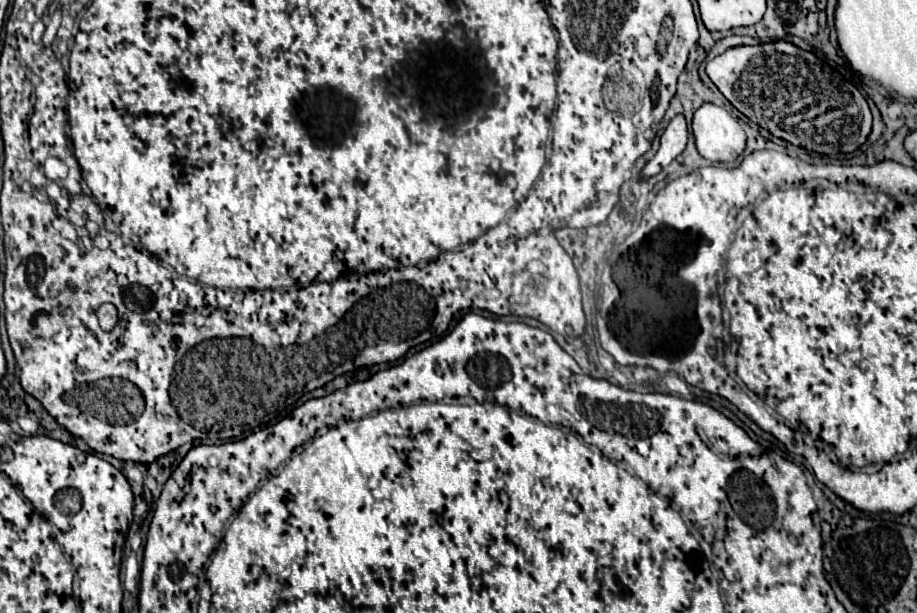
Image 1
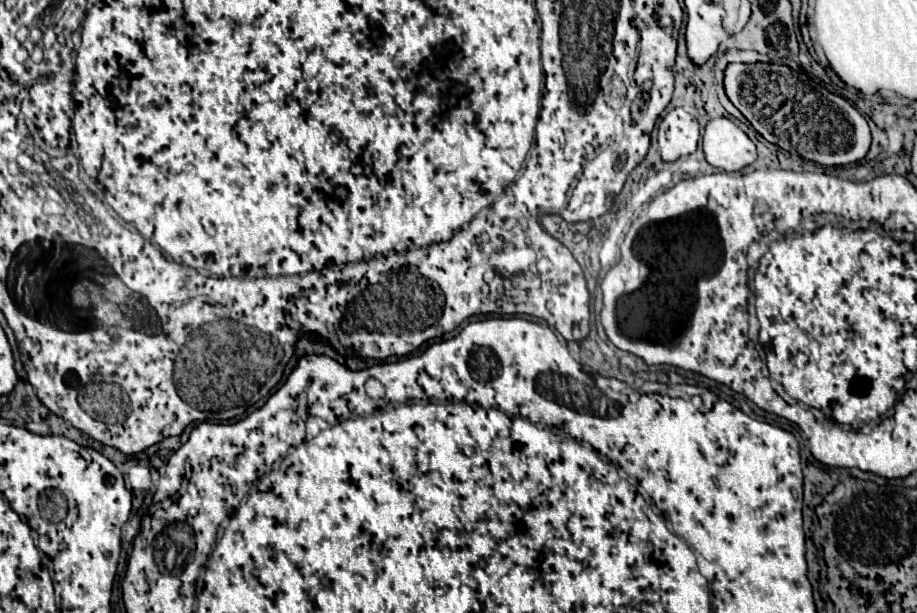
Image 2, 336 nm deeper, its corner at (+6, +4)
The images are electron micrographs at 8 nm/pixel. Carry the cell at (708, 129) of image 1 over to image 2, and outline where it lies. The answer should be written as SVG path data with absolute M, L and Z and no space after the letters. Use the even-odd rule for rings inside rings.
M728 118L708 120L702 136L708 164L724 172L736 172L756 160L754 142Z

